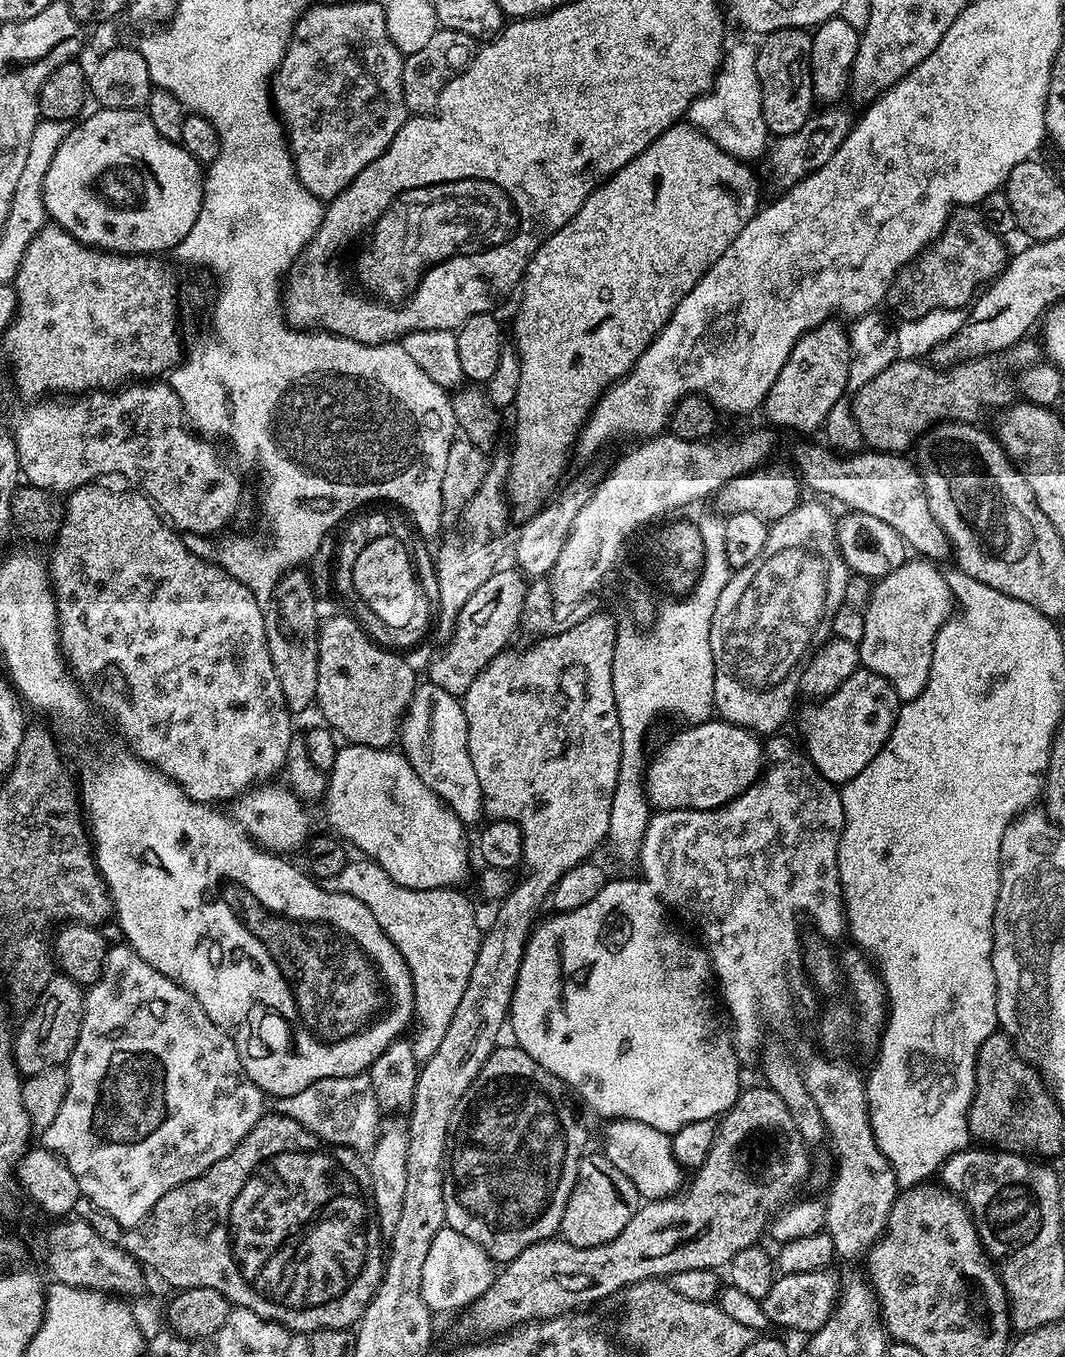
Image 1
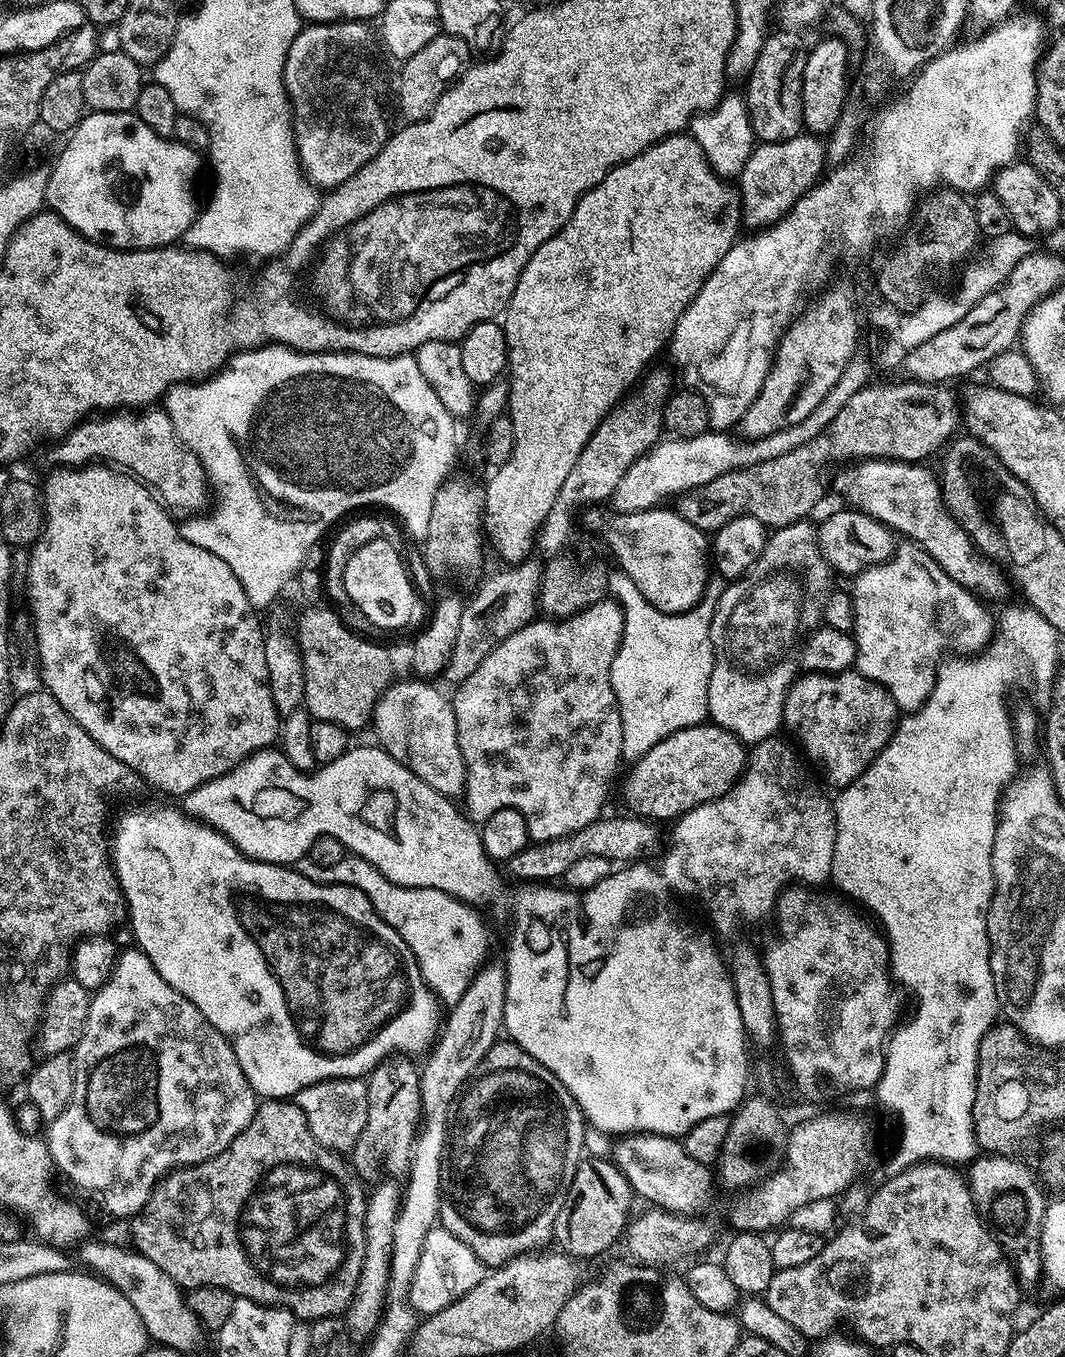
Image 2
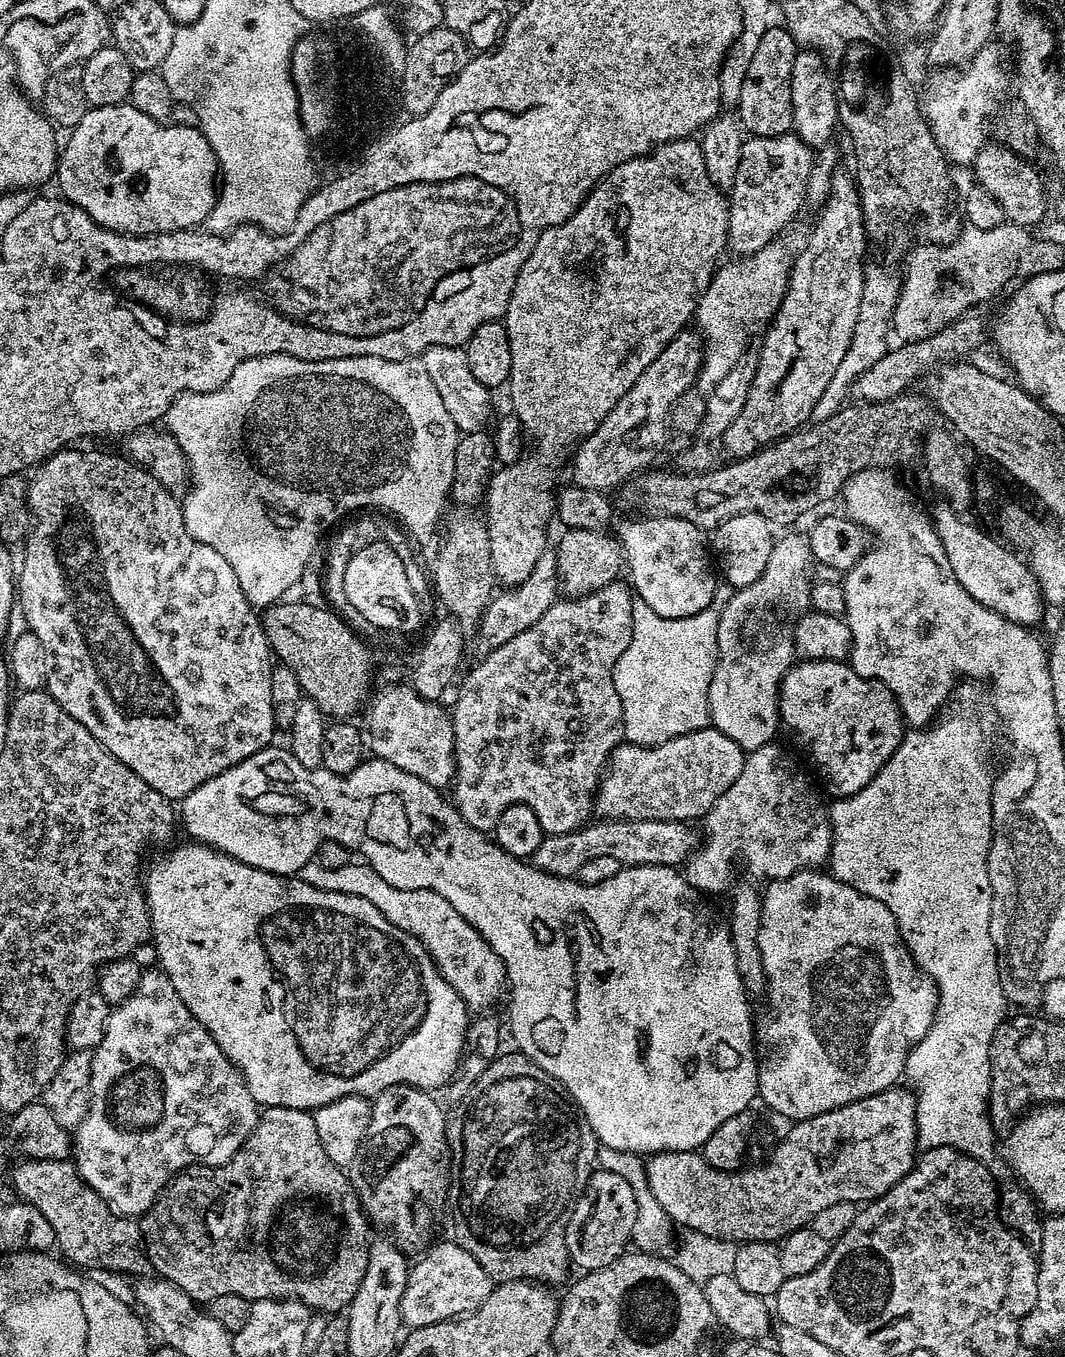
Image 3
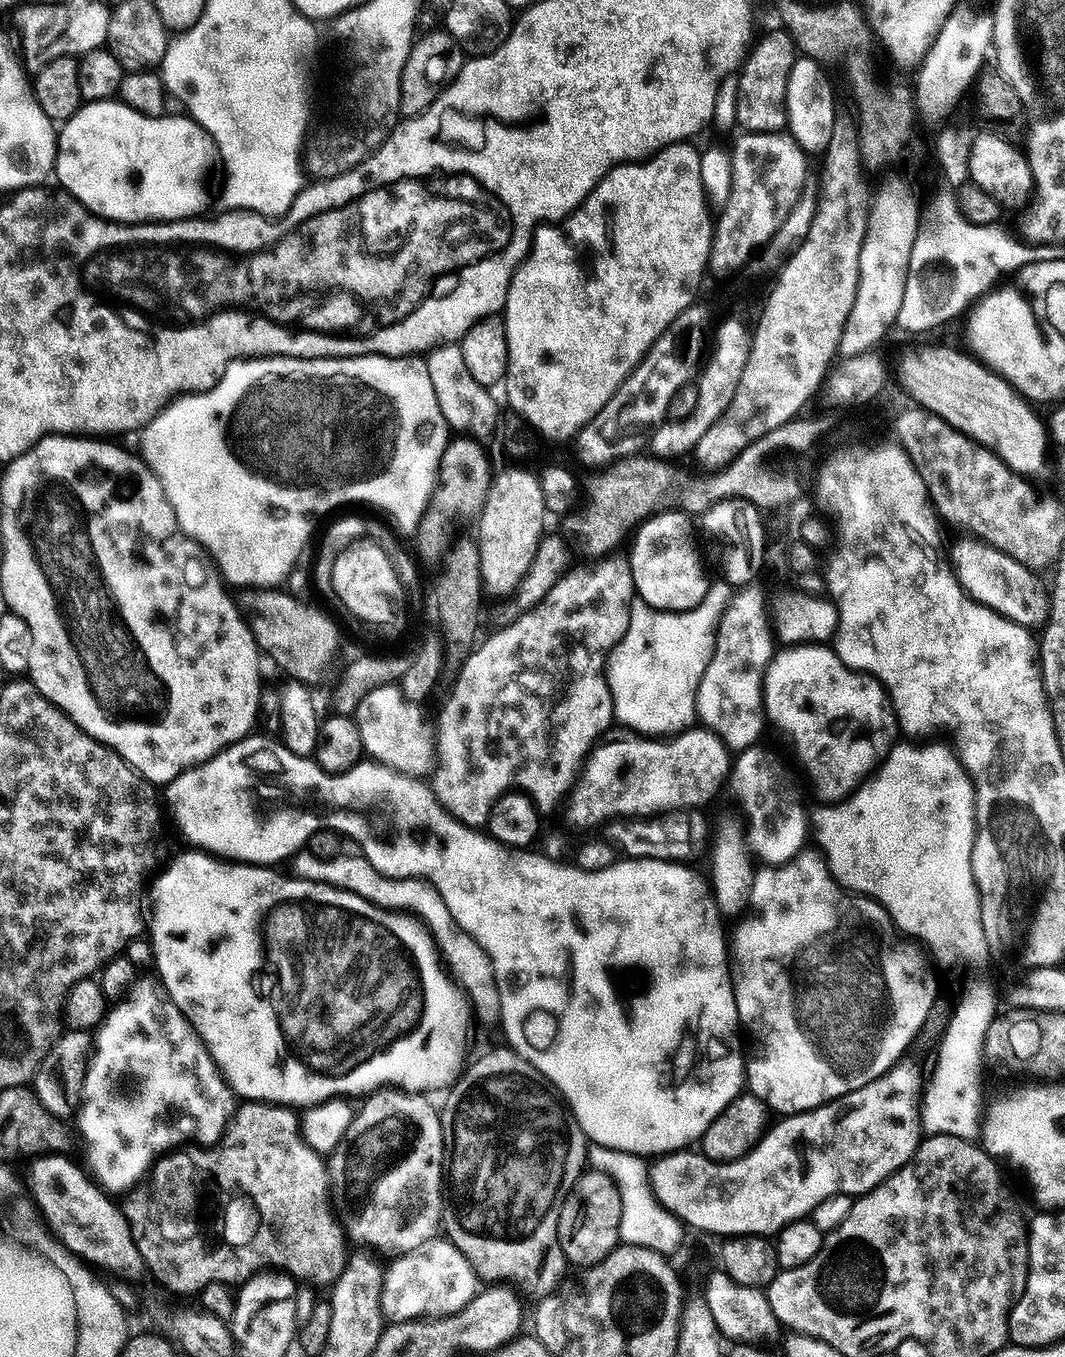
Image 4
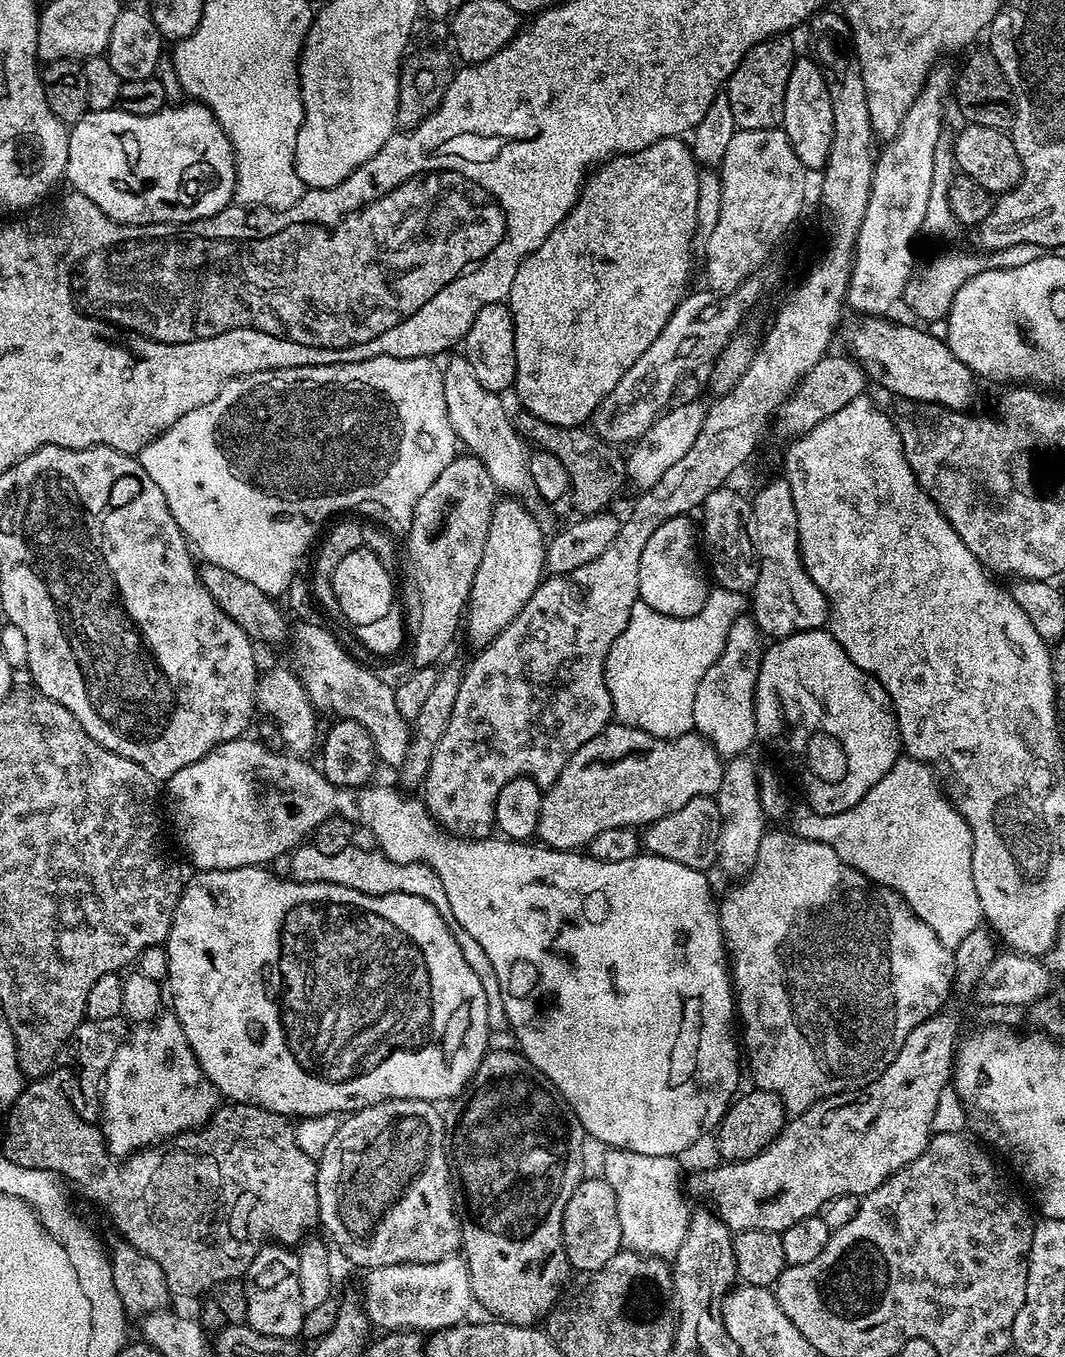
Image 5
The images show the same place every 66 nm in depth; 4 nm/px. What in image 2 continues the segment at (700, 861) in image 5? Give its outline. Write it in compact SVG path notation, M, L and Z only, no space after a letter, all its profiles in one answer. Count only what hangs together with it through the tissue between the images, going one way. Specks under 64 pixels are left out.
M601 818L590 826L575 832L563 840L554 840L541 843L539 846L529 846L522 850L522 854L514 854L506 862L506 868L513 877L524 872L524 882L556 882L570 870L574 862L583 856L601 856L613 862L640 862L648 856L656 847L659 849L662 844L662 836L656 833L657 825L643 818L631 818L622 820L616 818L607 820Z

